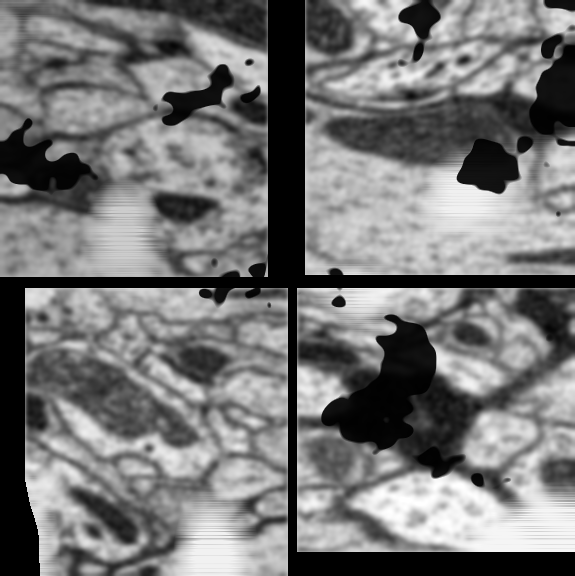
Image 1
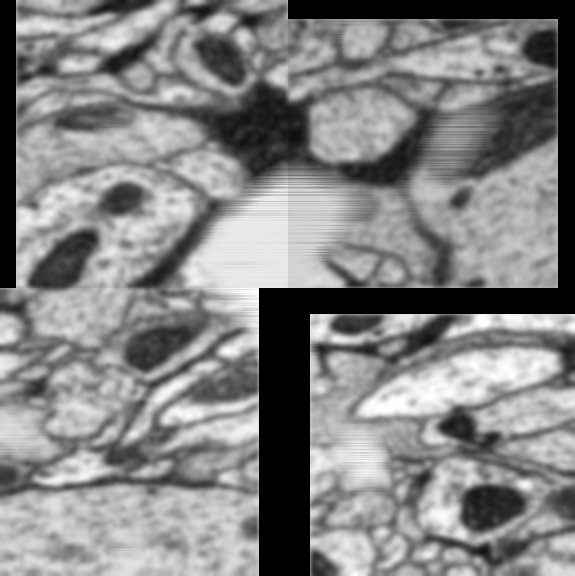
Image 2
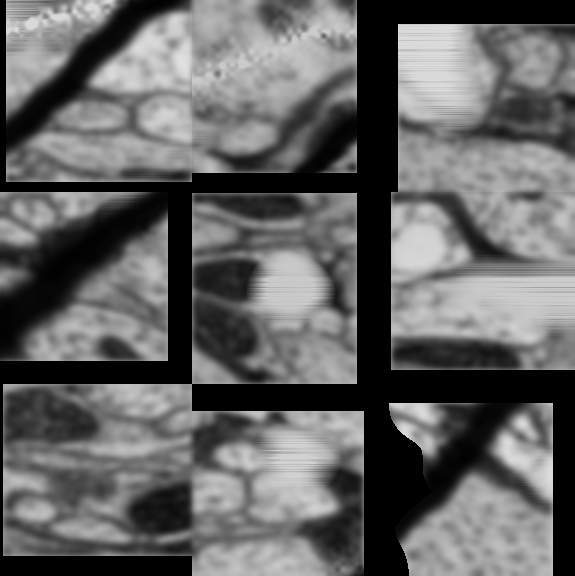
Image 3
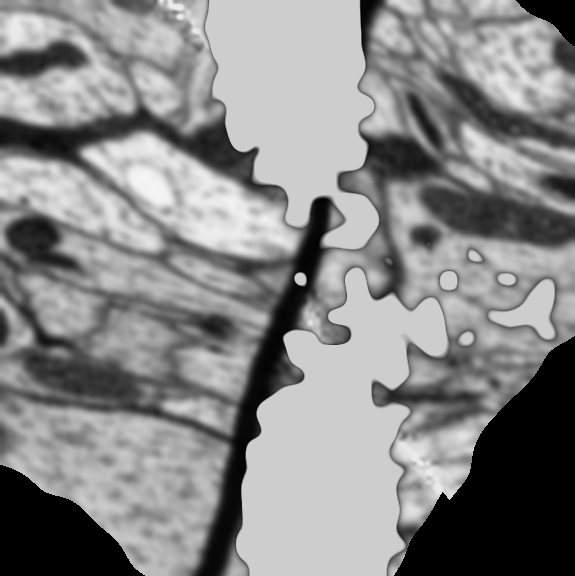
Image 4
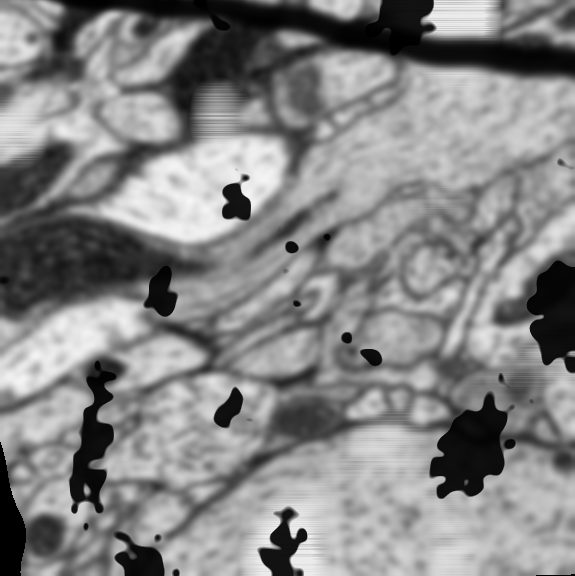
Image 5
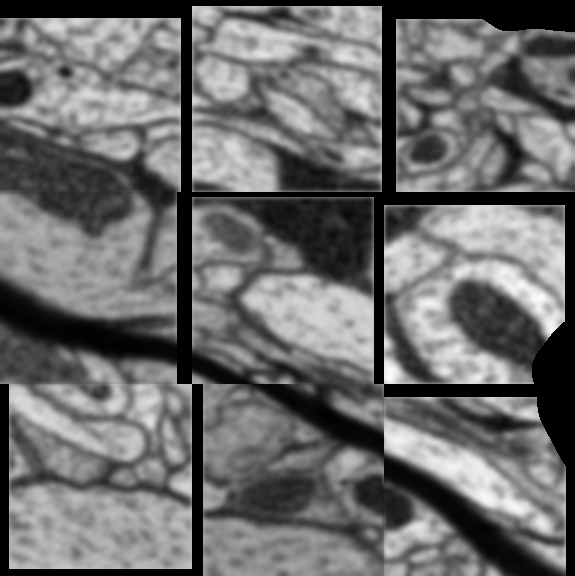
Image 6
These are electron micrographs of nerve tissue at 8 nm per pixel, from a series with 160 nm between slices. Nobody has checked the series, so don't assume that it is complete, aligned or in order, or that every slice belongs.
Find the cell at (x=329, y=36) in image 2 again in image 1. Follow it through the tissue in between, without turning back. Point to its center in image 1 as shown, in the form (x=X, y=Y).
(x=359, y=338)

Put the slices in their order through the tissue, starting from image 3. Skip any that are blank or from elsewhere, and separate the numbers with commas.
3, 4, 2, 6, 1, 5

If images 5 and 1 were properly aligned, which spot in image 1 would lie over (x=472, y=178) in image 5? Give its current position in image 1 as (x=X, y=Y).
(x=206, y=313)

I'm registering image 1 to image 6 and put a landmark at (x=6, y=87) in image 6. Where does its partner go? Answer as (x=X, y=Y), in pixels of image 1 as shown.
(x=351, y=85)

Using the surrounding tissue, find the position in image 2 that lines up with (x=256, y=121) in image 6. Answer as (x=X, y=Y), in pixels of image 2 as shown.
(x=318, y=79)

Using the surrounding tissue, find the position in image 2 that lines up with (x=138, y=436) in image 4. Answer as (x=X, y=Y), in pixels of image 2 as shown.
(x=48, y=509)

